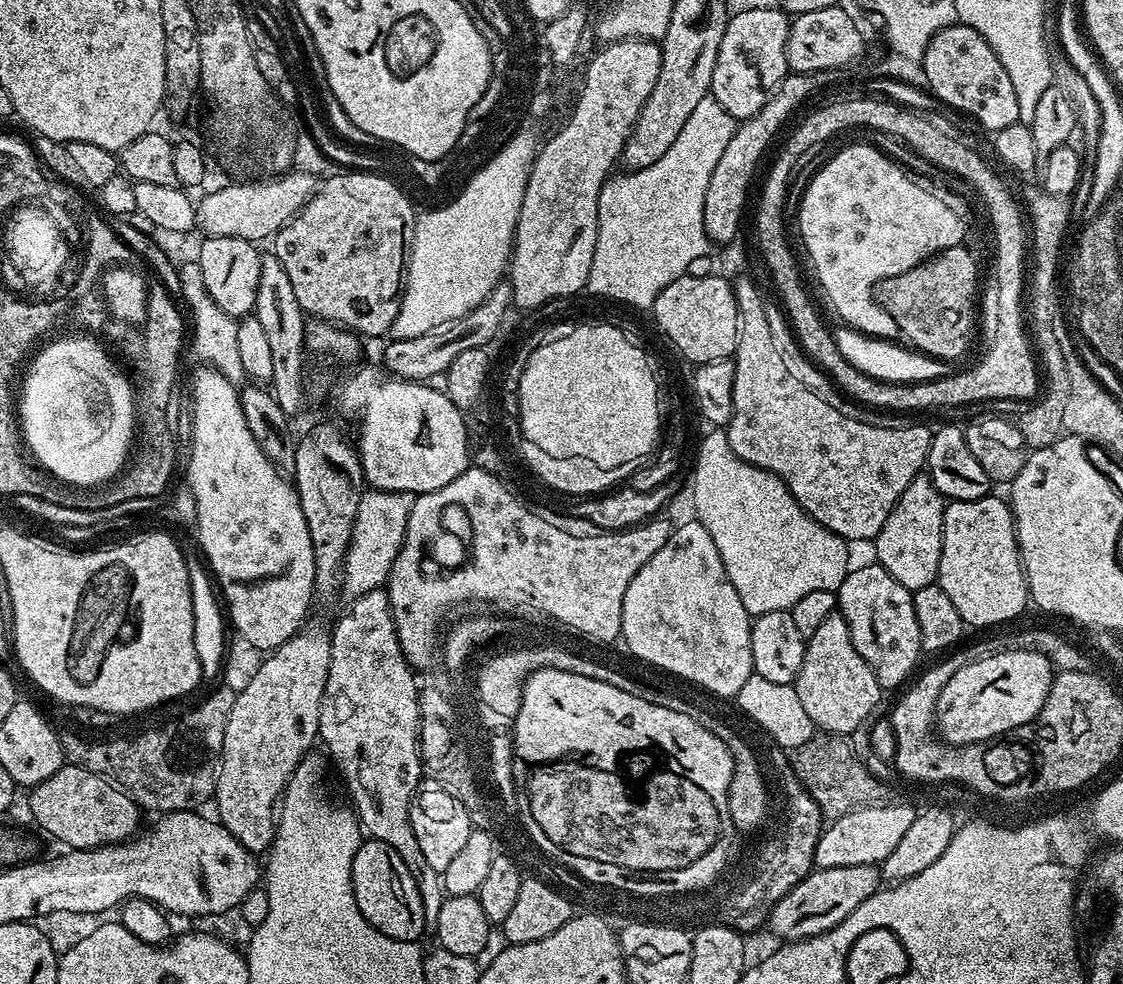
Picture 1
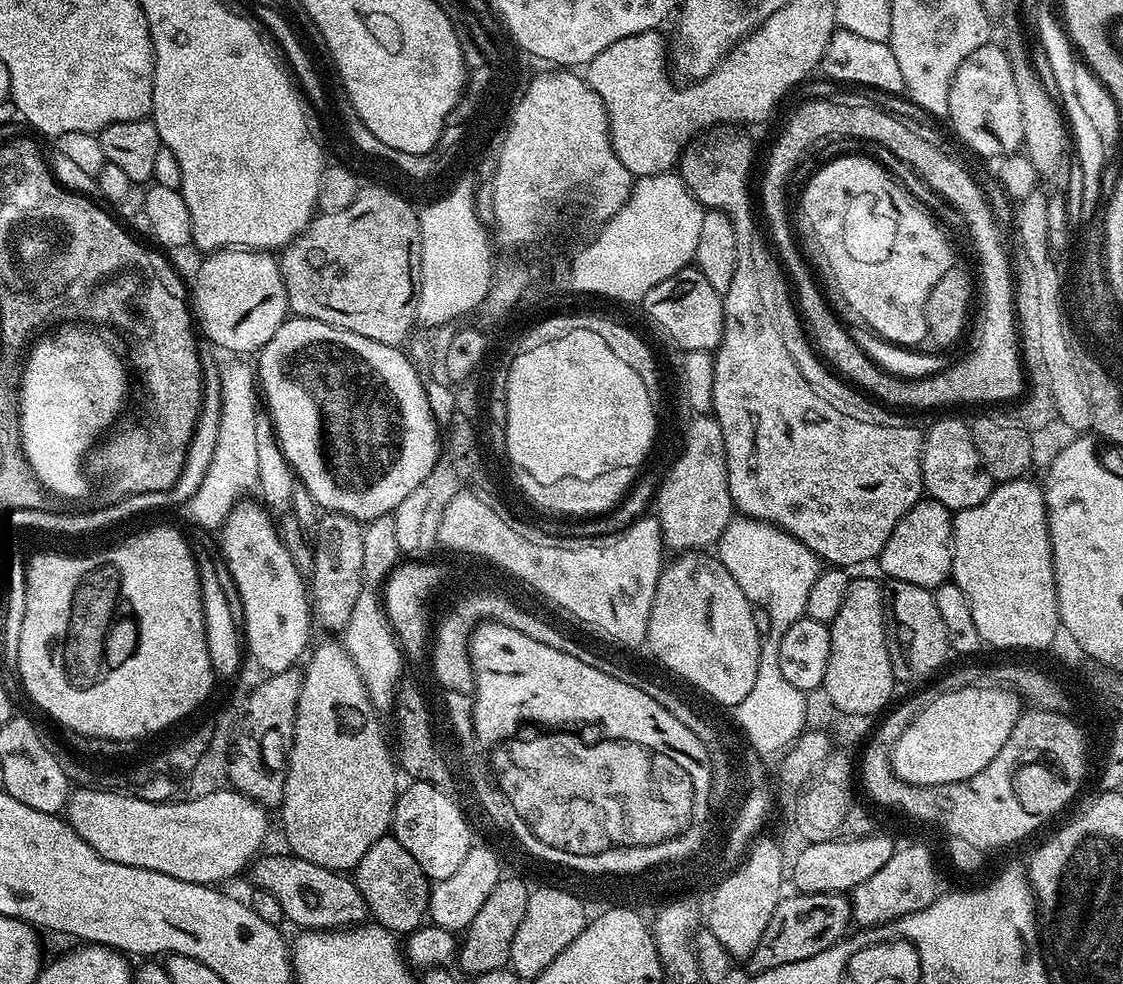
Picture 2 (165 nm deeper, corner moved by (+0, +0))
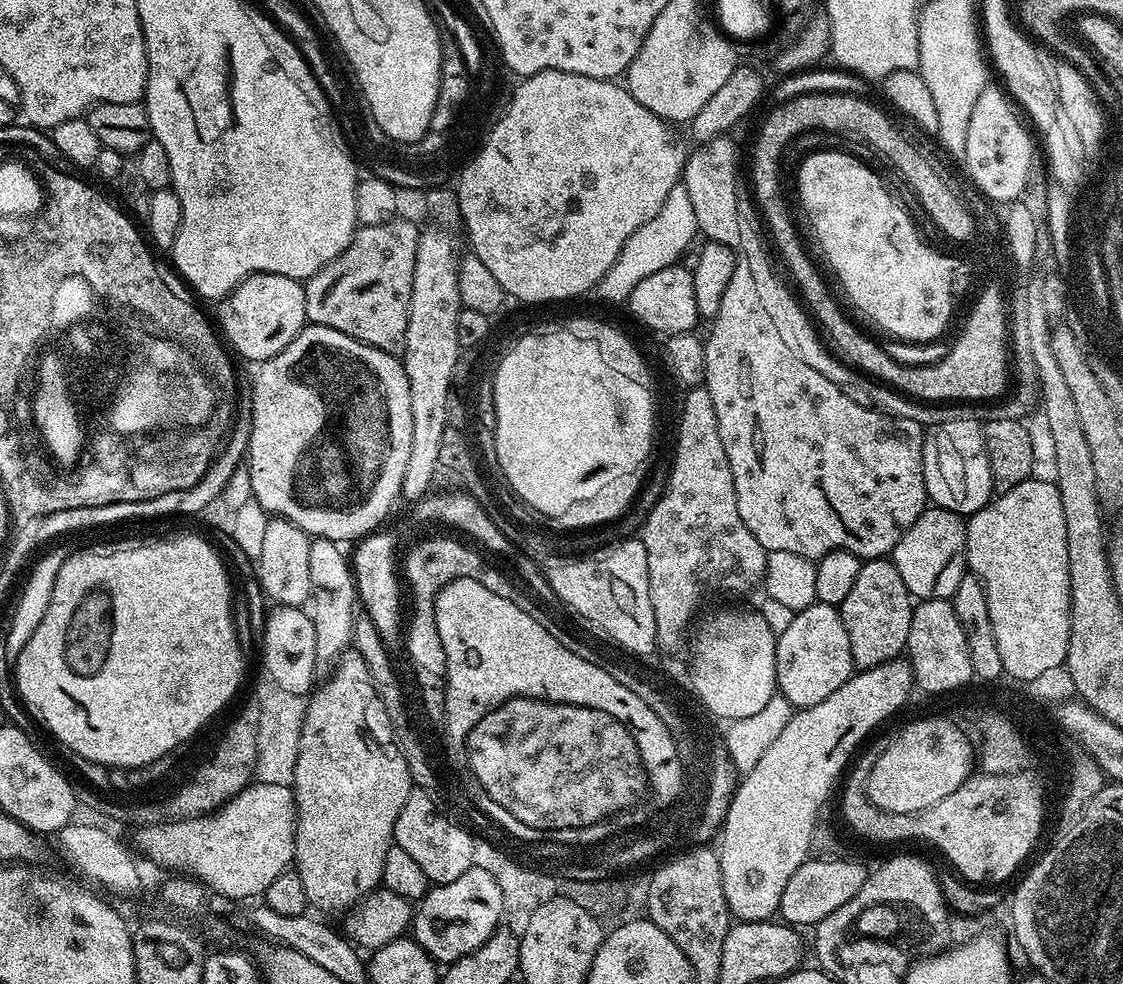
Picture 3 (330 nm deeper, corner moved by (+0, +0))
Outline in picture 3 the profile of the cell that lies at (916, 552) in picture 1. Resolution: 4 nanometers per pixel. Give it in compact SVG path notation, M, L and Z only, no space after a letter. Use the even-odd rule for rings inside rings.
M928 506L900 535L900 540L891 550L890 559L898 574L902 574L902 582L906 582L906 590L913 598L917 601L952 599L968 568L967 533L965 517L945 508Z

